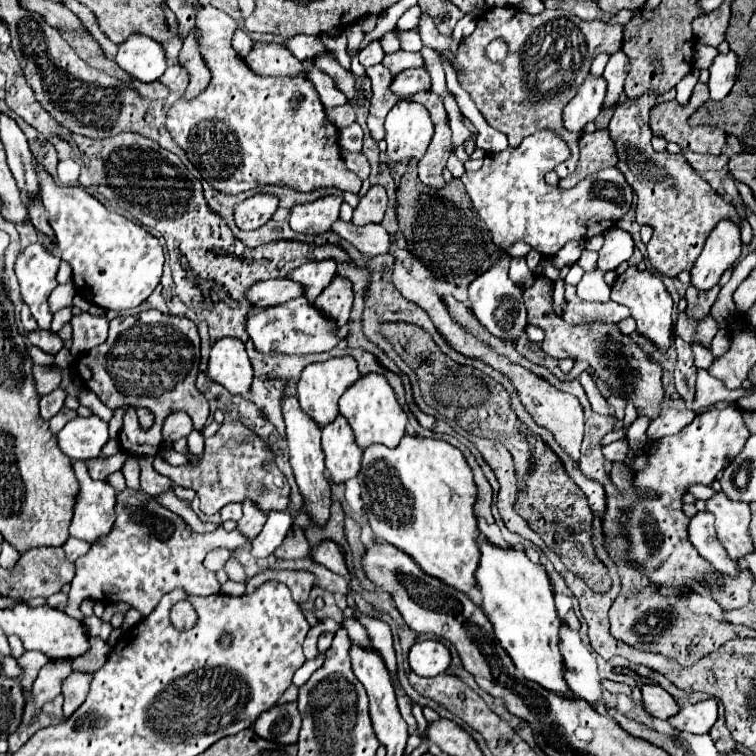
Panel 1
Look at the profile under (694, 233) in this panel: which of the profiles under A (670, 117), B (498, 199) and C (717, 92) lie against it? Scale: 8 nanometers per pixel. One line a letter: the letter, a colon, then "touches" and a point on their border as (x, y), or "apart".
A: touches (648, 120)
B: touches (625, 179)
C: apart

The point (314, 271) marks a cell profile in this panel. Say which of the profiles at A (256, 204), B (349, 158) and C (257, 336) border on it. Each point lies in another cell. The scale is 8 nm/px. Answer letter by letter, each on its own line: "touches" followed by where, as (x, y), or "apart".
A: apart
B: apart
C: touches (308, 300)

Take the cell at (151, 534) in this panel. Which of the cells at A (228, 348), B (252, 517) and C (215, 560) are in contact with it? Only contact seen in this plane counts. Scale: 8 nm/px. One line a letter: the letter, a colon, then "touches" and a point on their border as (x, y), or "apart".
A: apart
B: touches (244, 533)
C: touches (208, 552)

